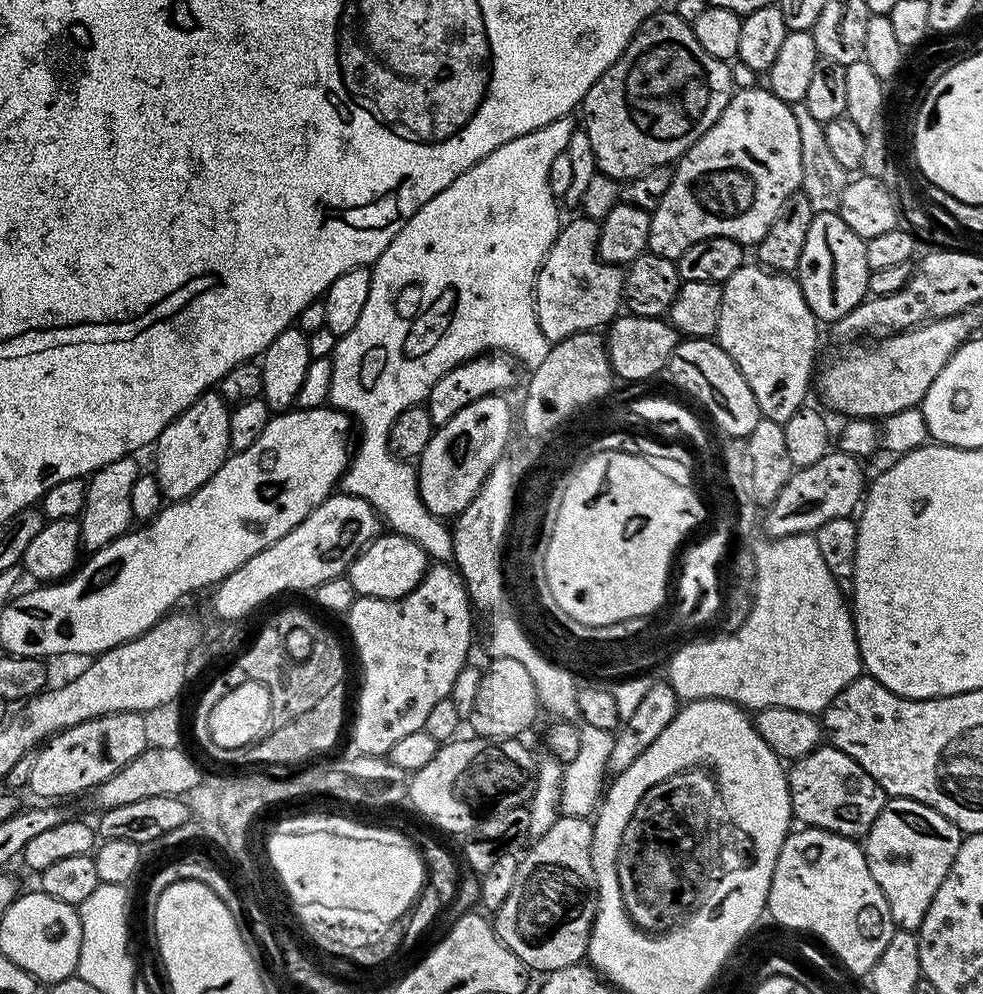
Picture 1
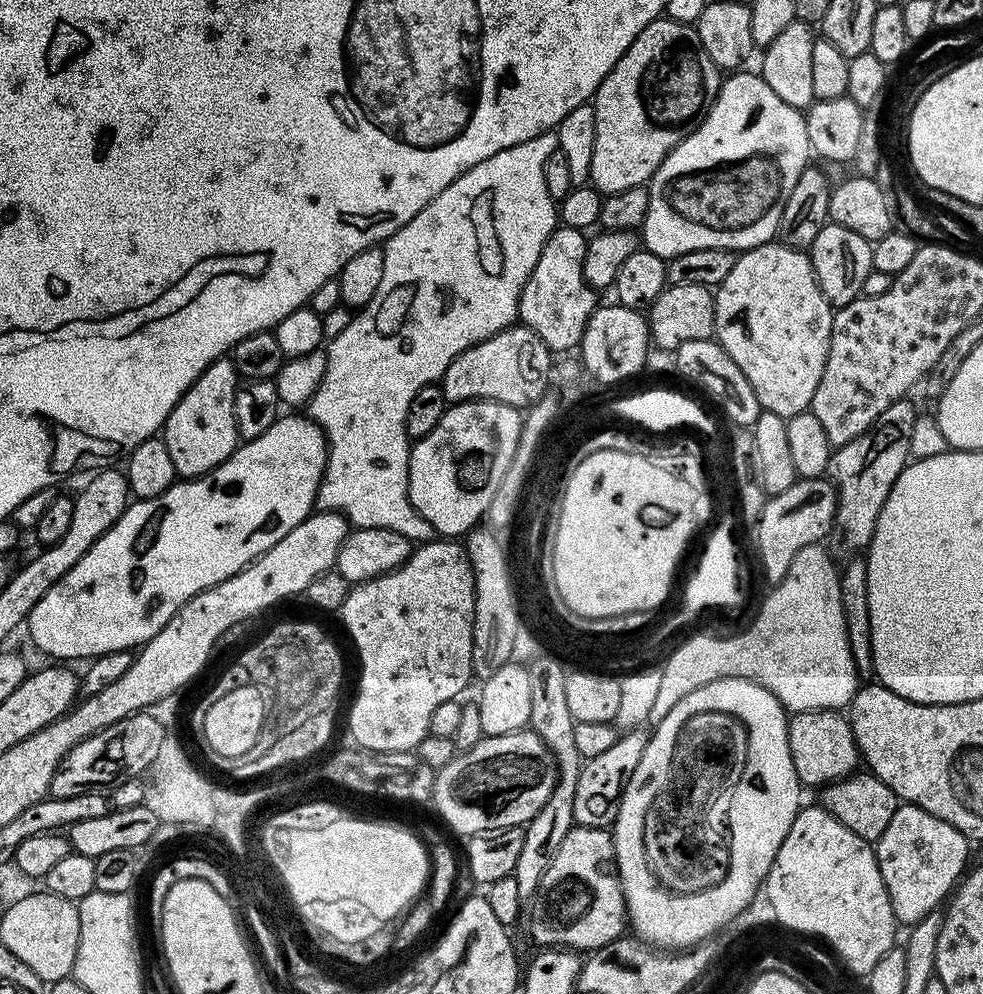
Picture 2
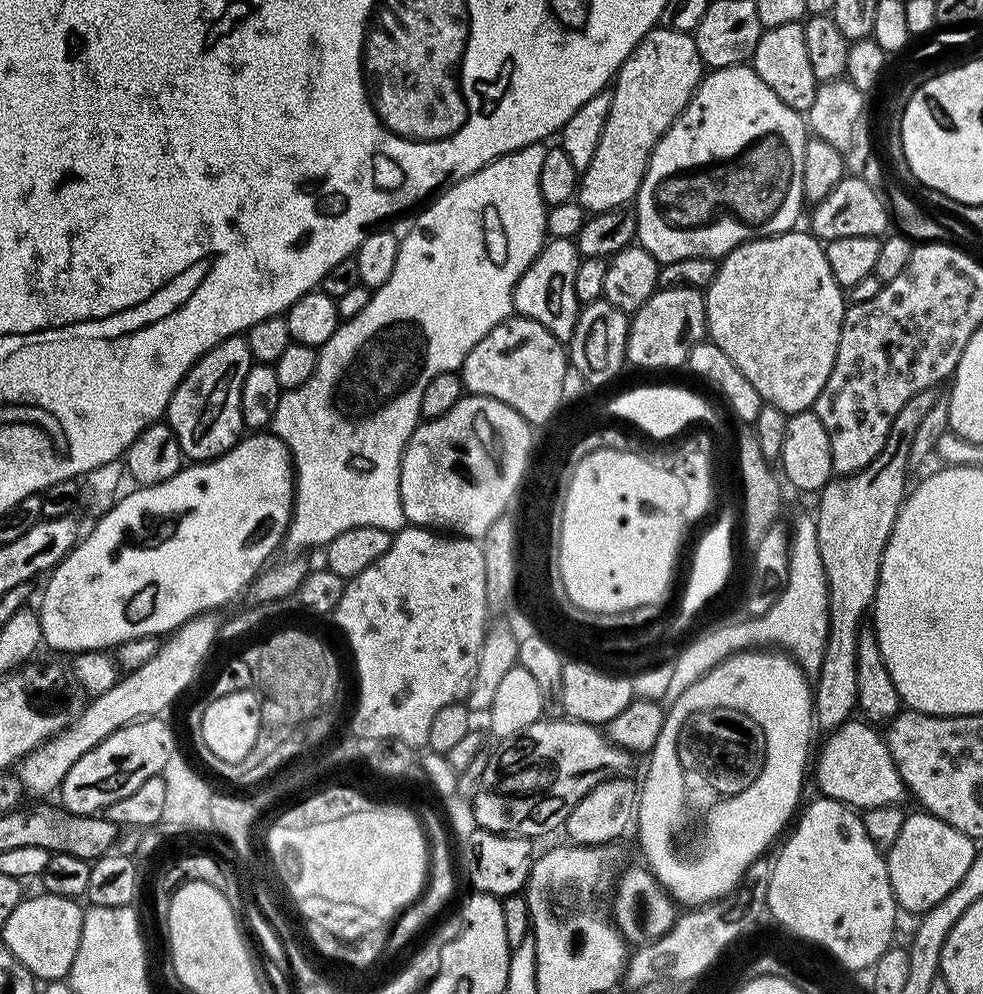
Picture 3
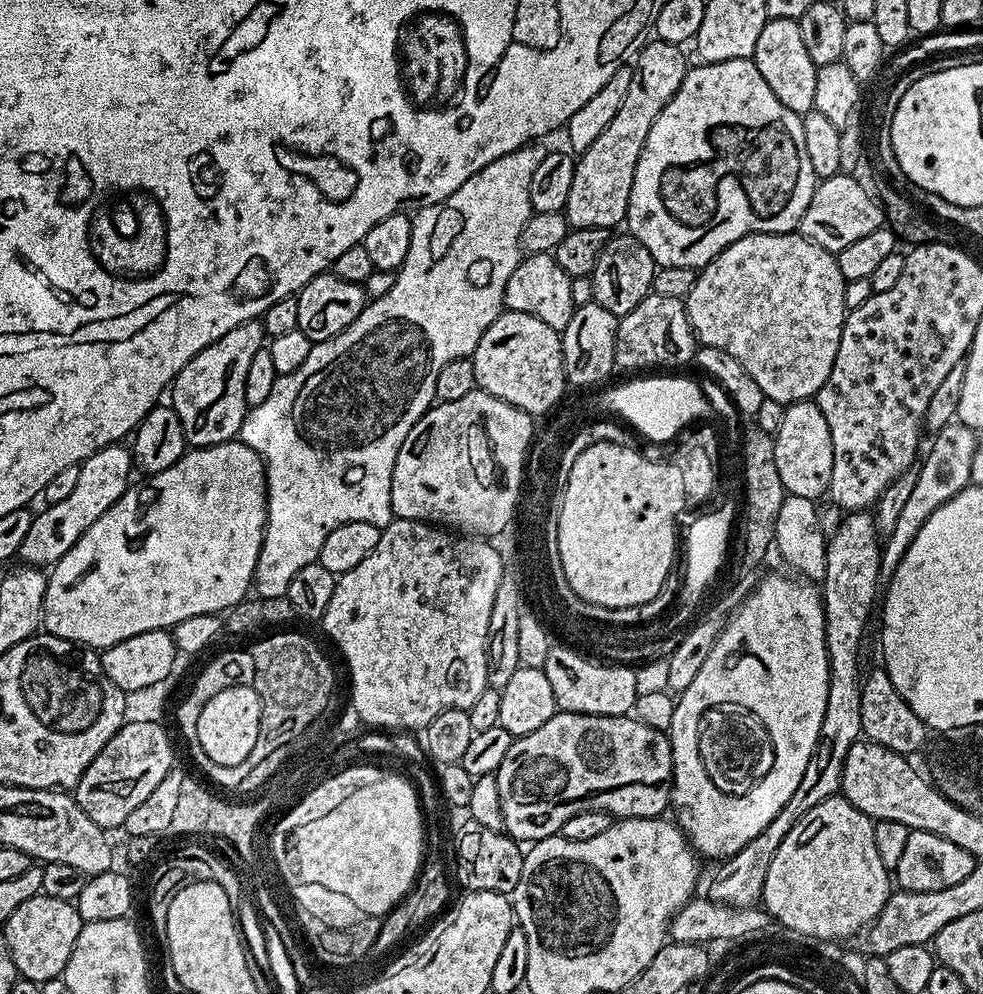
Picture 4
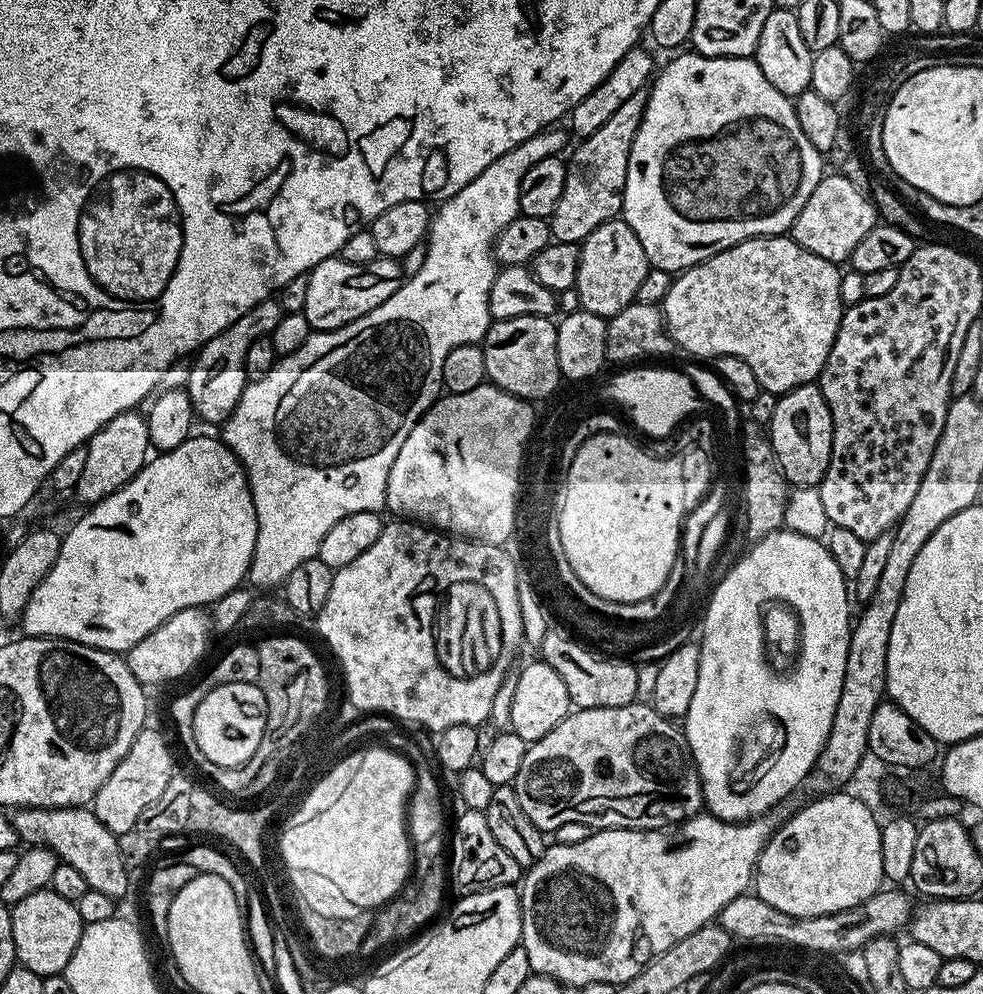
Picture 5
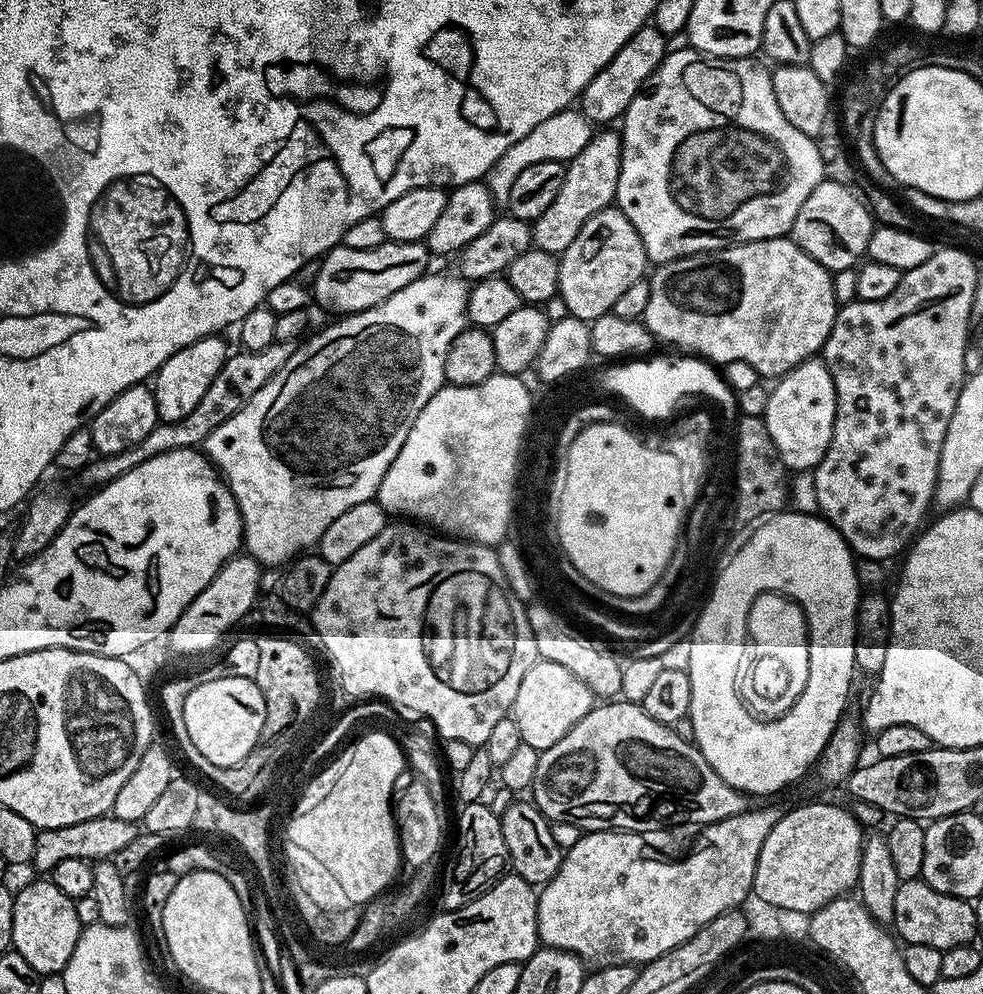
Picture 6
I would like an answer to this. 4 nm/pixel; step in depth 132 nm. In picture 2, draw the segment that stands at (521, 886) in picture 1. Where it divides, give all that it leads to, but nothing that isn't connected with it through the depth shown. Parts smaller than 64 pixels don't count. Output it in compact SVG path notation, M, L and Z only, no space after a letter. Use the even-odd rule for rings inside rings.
M573 826L568 831L566 838L562 838L562 846L558 846L558 854L554 854L544 871L544 900L535 901L537 904L528 920L528 932L537 949L587 954L613 944L625 935L626 909L620 878L611 871L603 872L604 864L612 863L612 833L609 829Z

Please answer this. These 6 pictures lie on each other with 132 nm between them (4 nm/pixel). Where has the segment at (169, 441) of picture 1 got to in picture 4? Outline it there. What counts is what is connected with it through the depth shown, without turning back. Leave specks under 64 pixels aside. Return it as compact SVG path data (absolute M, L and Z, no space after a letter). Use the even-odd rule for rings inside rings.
M259 319L247 320L230 334L222 334L206 350L202 350L177 374L170 385L170 407L182 422L184 439L192 448L209 448L239 437L240 427L249 407L246 402L246 369L250 358L265 347L266 333Z

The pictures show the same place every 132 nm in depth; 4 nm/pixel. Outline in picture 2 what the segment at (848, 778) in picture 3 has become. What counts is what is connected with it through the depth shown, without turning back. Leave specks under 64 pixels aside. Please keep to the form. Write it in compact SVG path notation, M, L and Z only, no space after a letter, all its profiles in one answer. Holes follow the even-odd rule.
M839 711L798 712L788 721L788 741L790 758L794 758L794 770L801 785L819 789L833 784L843 776L851 776L861 763L860 751L854 742L852 728L848 725L847 715Z

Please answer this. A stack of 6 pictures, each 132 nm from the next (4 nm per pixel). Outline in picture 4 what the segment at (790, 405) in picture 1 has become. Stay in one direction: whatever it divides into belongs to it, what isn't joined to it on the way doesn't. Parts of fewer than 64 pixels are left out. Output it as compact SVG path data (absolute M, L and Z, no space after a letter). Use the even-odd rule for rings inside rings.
M755 232L738 238L738 242L734 242L729 248L719 252L708 265L699 269L694 282L694 290L690 290L690 294L686 297L688 317L692 323L692 331L695 332L697 341L703 347L726 350L726 354L738 358L738 362L742 362L742 366L746 366L746 374L750 374L750 378L754 378L754 382L758 382L764 397L787 406L796 404L800 400L812 400L817 390L826 382L826 378L830 378L830 370L834 366L834 358L838 354L838 342L846 315L845 283L842 270L838 270L835 255L827 252L825 248L818 246L812 240L808 240L796 232Z

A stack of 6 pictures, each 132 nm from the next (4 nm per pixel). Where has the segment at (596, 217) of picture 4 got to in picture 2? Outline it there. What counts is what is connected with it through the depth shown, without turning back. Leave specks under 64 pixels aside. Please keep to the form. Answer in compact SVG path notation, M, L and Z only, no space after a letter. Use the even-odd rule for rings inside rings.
M661 18L650 22L638 38L618 58L614 70L598 86L594 97L596 133L594 134L594 158L590 158L591 187L604 196L613 196L622 190L639 188L651 181L663 160L688 137L689 132L712 108L722 83L721 69L706 54L691 24Z

